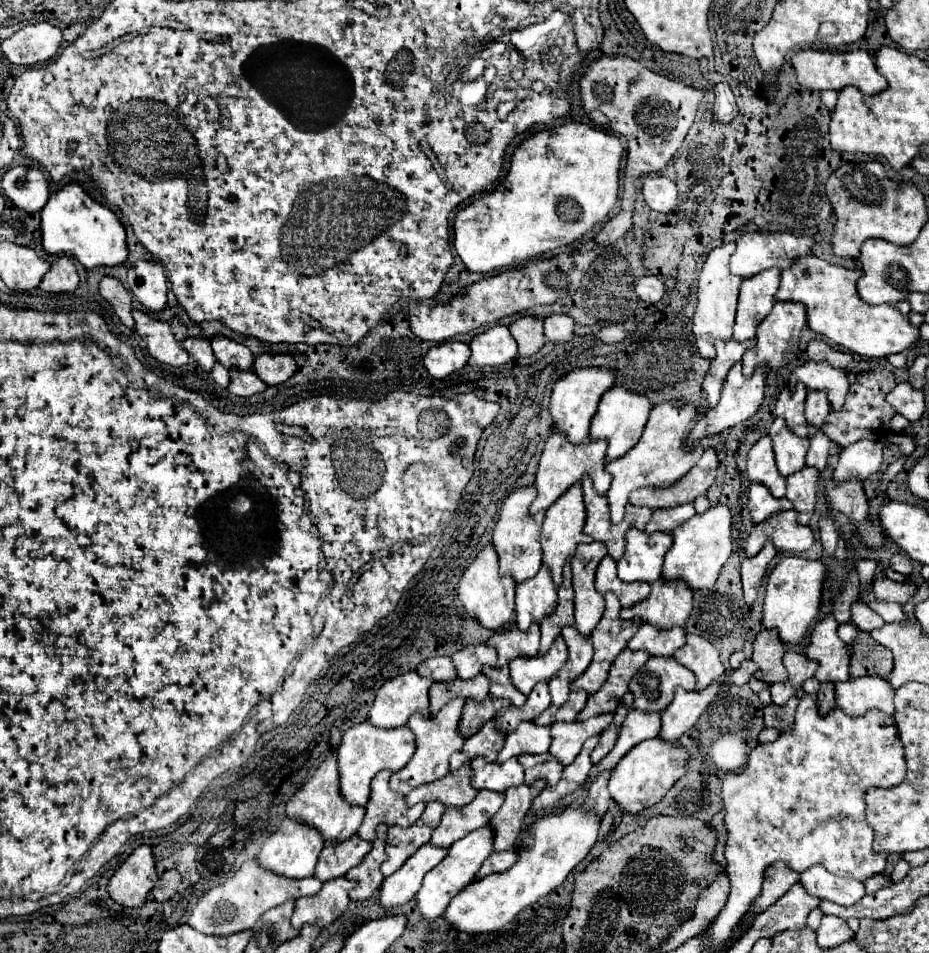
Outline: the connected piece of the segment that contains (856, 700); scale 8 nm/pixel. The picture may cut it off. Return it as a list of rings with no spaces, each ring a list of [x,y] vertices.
[[[860,676],[860,678],[850,678],[848,682],[836,682],[836,704],[846,712],[846,714],[864,714],[870,708],[884,710],[886,714],[894,714],[894,688],[890,682],[886,682],[880,676]]]

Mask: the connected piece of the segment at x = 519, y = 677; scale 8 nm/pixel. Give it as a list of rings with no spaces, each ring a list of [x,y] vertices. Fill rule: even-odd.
[[[562,636],[556,638],[548,654],[538,654],[538,658],[516,658],[516,662],[510,662],[510,676],[514,686],[520,692],[530,694],[540,680],[552,680],[564,666],[566,658],[568,652]]]

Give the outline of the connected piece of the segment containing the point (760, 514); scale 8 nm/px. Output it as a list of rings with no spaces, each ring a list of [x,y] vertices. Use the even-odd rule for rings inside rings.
[[[754,482],[754,484],[750,486],[748,506],[750,506],[750,514],[752,514],[754,524],[758,524],[758,522],[764,522],[764,520],[766,520],[770,514],[774,514],[774,512],[792,508],[792,502],[790,502],[786,496],[784,496],[784,498],[772,498],[770,490],[768,490],[764,484]]]

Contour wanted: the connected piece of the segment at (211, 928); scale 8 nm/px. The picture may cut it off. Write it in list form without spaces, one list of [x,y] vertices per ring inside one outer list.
[[[252,858],[252,860],[246,860],[232,878],[228,878],[224,884],[212,888],[212,890],[208,890],[200,898],[200,902],[192,910],[188,924],[202,934],[214,934],[214,936],[236,934],[236,932],[252,928],[266,910],[270,910],[286,900],[298,900],[302,896],[312,896],[320,888],[322,888],[322,882],[314,876],[302,878],[300,882],[292,882],[292,878],[280,878],[278,874],[272,874],[270,870],[262,870],[262,866],[256,862],[256,858]]]

